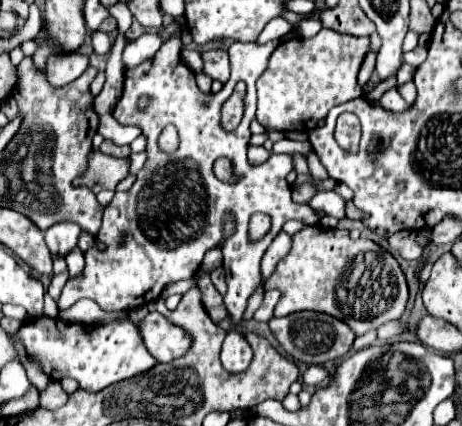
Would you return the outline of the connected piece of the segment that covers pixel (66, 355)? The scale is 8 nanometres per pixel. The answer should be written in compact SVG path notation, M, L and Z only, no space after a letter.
M37 317L27 321L17 337L25 343L27 351L35 355L43 367L43 371L59 381L63 377L71 377L79 383L81 389L89 393L97 393L111 383L135 377L155 367L157 361L147 353L139 331L131 321L109 323L109 325L81 325L81 323L65 323L61 319Z

